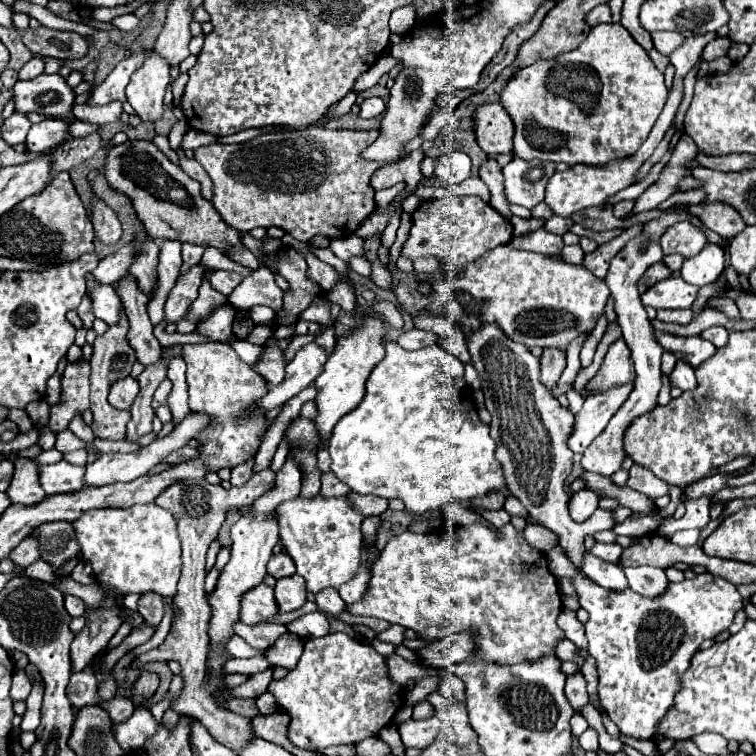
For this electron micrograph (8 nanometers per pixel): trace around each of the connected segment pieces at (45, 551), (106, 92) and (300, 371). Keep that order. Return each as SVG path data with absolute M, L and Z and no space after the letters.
M43 523L37 527L37 535L41 539L41 559L49 561L55 571L79 555L79 543L73 539L73 525L71 523Z
M147 49L139 51L139 53L131 53L129 57L125 57L123 61L117 63L117 67L107 75L107 79L91 89L91 97L89 97L89 105L107 105L111 101L125 101L125 85L129 83L131 73L141 67L141 63L147 57Z
M313 343L301 347L295 359L285 369L287 371L285 379L277 387L269 387L267 395L255 403L255 409L267 413L275 407L281 407L285 401L295 397L301 389L309 387L317 379L317 375L321 373L321 367L325 365L325 359L327 359L327 353L321 347Z

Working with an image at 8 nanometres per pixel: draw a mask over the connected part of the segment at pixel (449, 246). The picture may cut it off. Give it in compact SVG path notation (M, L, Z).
M451 195L445 199L423 201L411 215L411 223L413 225L409 229L407 241L401 249L401 255L409 261L415 261L419 257L435 257L439 263L465 267L485 251L497 245L505 245L513 237L511 223L505 217L497 215L497 211L493 211L493 207L489 207L489 203L477 195Z

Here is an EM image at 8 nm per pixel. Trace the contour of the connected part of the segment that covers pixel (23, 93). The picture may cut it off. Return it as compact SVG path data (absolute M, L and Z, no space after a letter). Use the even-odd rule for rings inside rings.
M41 73L35 79L29 81L17 81L13 87L15 97L15 111L19 113L43 113L49 117L61 117L75 121L73 115L73 103L75 103L75 91L67 85L65 77L59 73L47 75Z

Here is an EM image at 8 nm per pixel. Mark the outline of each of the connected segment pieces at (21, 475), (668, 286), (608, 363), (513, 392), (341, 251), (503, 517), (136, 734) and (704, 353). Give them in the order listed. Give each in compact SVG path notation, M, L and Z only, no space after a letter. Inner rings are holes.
M15 457L11 459L15 471L13 471L13 481L7 489L9 501L13 505L37 505L41 503L47 493L41 489L39 483L39 463L27 457Z
M669 277L645 291L641 301L655 309L689 309L695 303L697 293L699 287L685 283L681 277Z
M617 339L609 347L597 375L593 379L589 379L587 385L583 387L581 397L587 399L591 395L599 395L599 393L607 391L609 387L617 387L617 385L625 385L625 383L629 383L629 385L635 383L635 367L633 367L633 359L629 355L629 347L625 347L623 339Z
M483 323L481 327L473 329L467 337L467 349L471 353L471 363L479 373L481 385L483 385L483 393L485 393L485 403L487 403L487 411L491 413L491 435L497 441L497 451L495 457L503 467L505 473L505 481L509 483L509 491L513 491L513 495L523 503L523 507L529 511L529 515L543 523L545 527L549 527L551 531L555 531L559 535L559 545L565 549L565 553L573 559L573 563L581 569L581 553L585 551L583 547L583 539L589 533L595 531L603 531L603 527L613 527L613 515L611 511L603 511L597 509L587 521L577 523L569 517L569 509L567 509L567 493L565 493L565 477L571 473L571 449L567 447L567 437L569 431L573 427L573 413L563 407L553 393L541 383L539 375L541 375L541 363L539 359L529 351L529 347L515 343L513 339L509 339L501 327L497 323Z
M349 235L349 237L341 237L341 239L333 239L329 249L343 261L349 261L355 255L363 255L363 239L357 235Z
M501 509L501 511L483 511L481 515L485 519L489 519L495 527L505 527L511 521L511 515L505 509Z
M135 709L135 713L125 723L113 725L113 727L121 749L129 753L129 751L141 749L145 741L157 733L159 723L155 721L149 709Z
M657 333L657 339L661 339L661 347L675 353L677 359L685 359L691 367L699 367L705 359L709 359L709 355L713 355L713 351L717 351L711 341L701 337L671 337Z

